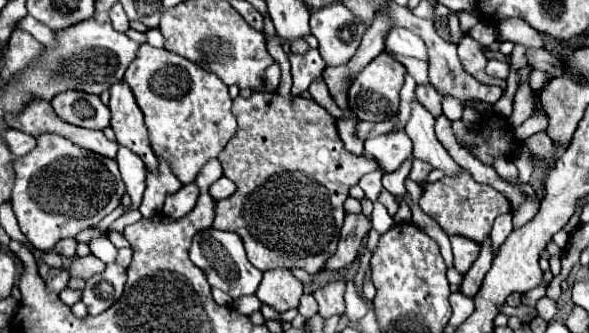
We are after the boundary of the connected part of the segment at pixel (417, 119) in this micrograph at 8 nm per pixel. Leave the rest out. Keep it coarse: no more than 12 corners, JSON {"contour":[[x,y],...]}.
{"contour":[[418,103],[406,123],[414,157],[454,177],[460,165],[434,135],[434,117]]}

